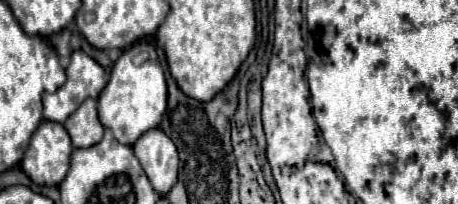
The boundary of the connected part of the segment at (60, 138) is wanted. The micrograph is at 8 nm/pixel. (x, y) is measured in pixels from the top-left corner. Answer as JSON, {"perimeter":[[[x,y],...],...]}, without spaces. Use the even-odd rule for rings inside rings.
{"perimeter":[[[45,120],[35,130],[21,168],[39,186],[59,186],[63,176],[67,176],[71,152],[73,146],[65,128]]]}

